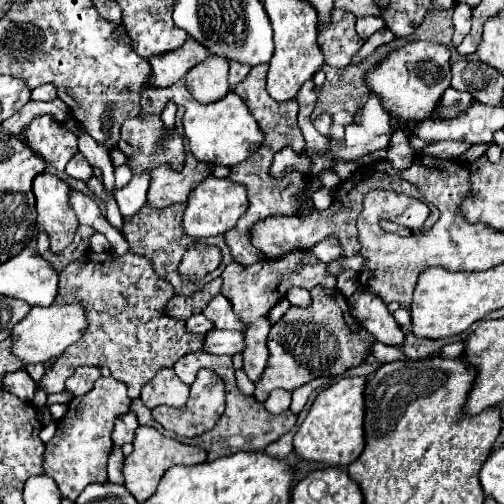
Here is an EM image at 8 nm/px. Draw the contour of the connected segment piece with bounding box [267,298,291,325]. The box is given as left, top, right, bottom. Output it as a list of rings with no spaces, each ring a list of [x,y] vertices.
[[[286,298],[281,299],[267,314],[271,325],[274,325],[274,322],[276,322],[276,320],[280,320],[280,318],[283,317],[290,306],[291,304]]]

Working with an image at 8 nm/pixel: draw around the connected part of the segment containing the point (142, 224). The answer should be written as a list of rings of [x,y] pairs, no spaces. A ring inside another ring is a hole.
[[[172,204],[168,208],[152,208],[152,206],[142,206],[142,210],[130,218],[124,218],[124,236],[128,238],[130,242],[130,250],[138,256],[144,256],[148,260],[152,260],[154,264],[154,270],[160,278],[168,280],[172,286],[174,286],[174,292],[176,294],[194,294],[198,288],[206,286],[210,280],[218,278],[222,274],[222,270],[234,260],[226,242],[224,242],[224,236],[218,236],[218,238],[212,238],[210,242],[216,242],[220,248],[222,248],[222,266],[218,270],[214,270],[212,274],[208,274],[206,278],[202,280],[194,280],[190,284],[184,284],[182,278],[180,278],[180,272],[178,272],[178,266],[180,266],[180,260],[186,252],[186,248],[192,244],[192,238],[188,238],[182,230],[182,214],[184,214],[184,206],[186,204]]]

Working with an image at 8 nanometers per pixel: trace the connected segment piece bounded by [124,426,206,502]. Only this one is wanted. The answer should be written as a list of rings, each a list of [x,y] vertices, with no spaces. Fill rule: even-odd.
[[[140,426],[136,430],[134,438],[134,452],[124,460],[124,478],[126,478],[126,488],[132,492],[132,496],[138,502],[146,502],[148,496],[156,492],[156,486],[164,472],[174,466],[174,464],[200,464],[206,460],[206,450],[190,444],[182,444],[174,438],[162,436],[156,428],[150,426]]]

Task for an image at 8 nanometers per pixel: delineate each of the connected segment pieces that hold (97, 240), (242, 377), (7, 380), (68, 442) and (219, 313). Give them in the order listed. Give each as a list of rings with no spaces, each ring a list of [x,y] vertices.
[[[96,232],[90,239],[90,250],[96,253],[109,251],[110,245],[107,238]]]
[[[236,370],[236,382],[238,382],[238,388],[244,392],[244,394],[254,394],[254,382],[248,380],[248,376],[242,372],[242,370]]]
[[[16,370],[16,372],[10,372],[10,374],[4,376],[2,388],[12,392],[12,394],[16,394],[24,402],[30,402],[34,392],[38,390],[38,384],[28,376],[26,370]]]
[[[98,378],[94,388],[84,394],[84,396],[74,396],[72,402],[68,404],[68,412],[62,420],[56,422],[56,434],[52,436],[52,440],[46,444],[46,452],[44,452],[44,470],[46,476],[54,478],[62,496],[76,502],[76,498],[80,496],[80,492],[94,482],[106,482],[108,474],[106,474],[106,460],[108,454],[112,450],[112,428],[114,428],[114,420],[120,418],[122,414],[126,414],[130,410],[130,398],[126,392],[126,386],[114,378]]]
[[[218,294],[216,298],[212,298],[208,302],[208,306],[202,310],[202,314],[206,318],[214,320],[214,328],[218,328],[218,330],[238,330],[238,332],[244,332],[244,324],[232,312],[230,302],[222,294]]]

